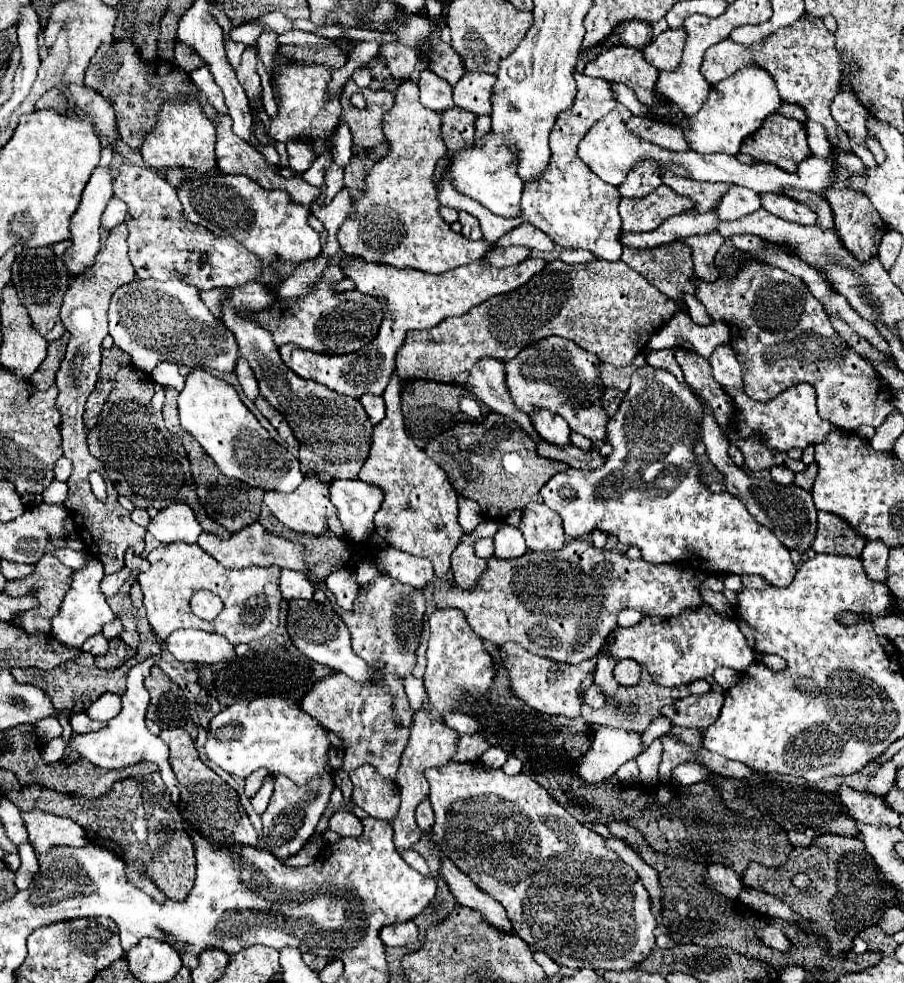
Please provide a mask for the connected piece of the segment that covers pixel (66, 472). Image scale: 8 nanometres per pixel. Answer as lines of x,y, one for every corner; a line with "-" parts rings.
62,456
58,462
56,462
56,468
54,468
54,474
56,474
56,480
68,480
70,478
70,474
72,474
72,462
66,458
66,456

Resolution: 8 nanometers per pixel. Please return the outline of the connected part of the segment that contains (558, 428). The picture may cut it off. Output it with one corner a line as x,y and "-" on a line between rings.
538,410
538,414
532,416
532,424
536,428
536,432
540,434
540,438
548,444
554,444
554,446
568,446
572,444
570,442
570,426
566,424
564,418
556,416
556,414
550,414
548,410

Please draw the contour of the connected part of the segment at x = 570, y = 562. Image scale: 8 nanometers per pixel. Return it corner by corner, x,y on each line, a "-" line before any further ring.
584,538
568,540
564,548
554,552
532,552
528,550
522,558
500,560
488,558
486,570
480,576
478,584
470,590
462,590
452,580
434,582
434,600
436,608
458,608
470,628
484,640
490,640
498,646
506,642
516,642
536,656
544,656
556,662
580,664
592,660
598,650
604,646
606,638
617,627
617,615
625,609
640,610
644,616
678,616
686,608
696,608
702,602
700,592
696,590
700,582
694,572
682,570
672,564
650,564
644,560
630,560
624,554
612,550
598,550
594,544
588,544

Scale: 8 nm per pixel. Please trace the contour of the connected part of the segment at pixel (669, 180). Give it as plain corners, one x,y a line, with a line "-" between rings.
660,168
660,178
666,186
670,186
676,194
694,198
694,202
698,202
698,214
708,212
712,206
716,206
716,202
726,194
726,190
730,186
722,186
716,182
694,182
690,178
682,178
666,168

